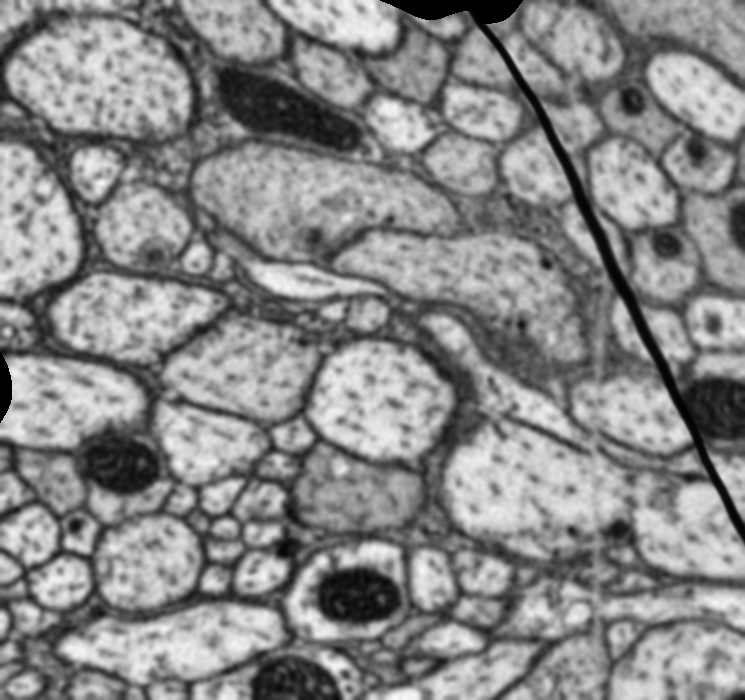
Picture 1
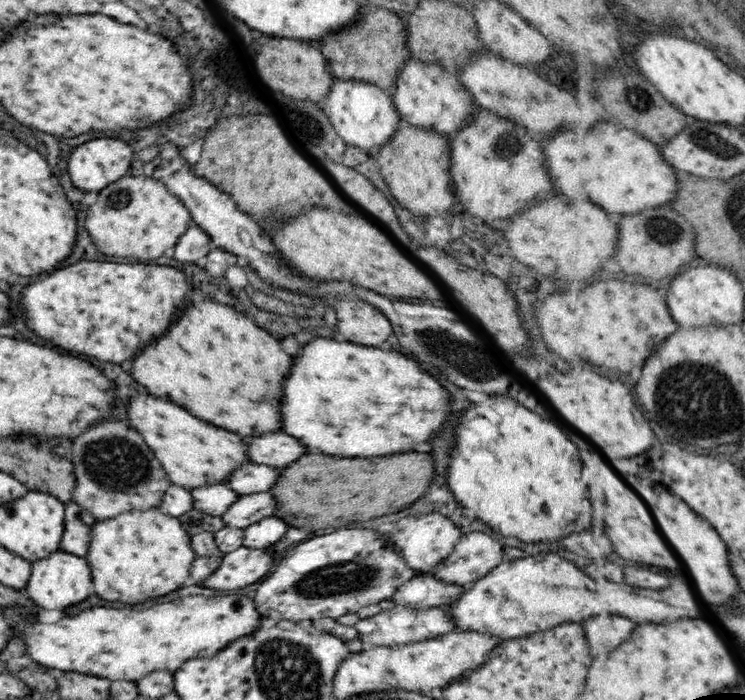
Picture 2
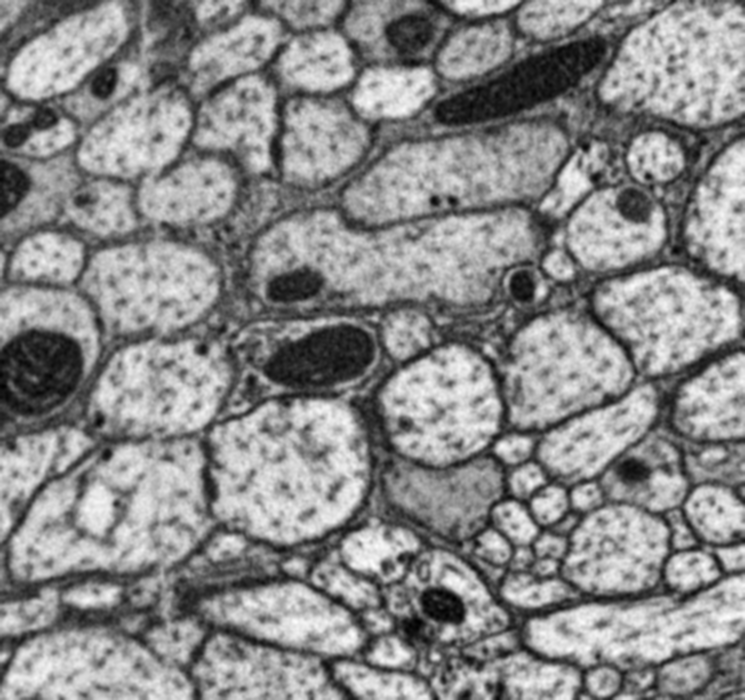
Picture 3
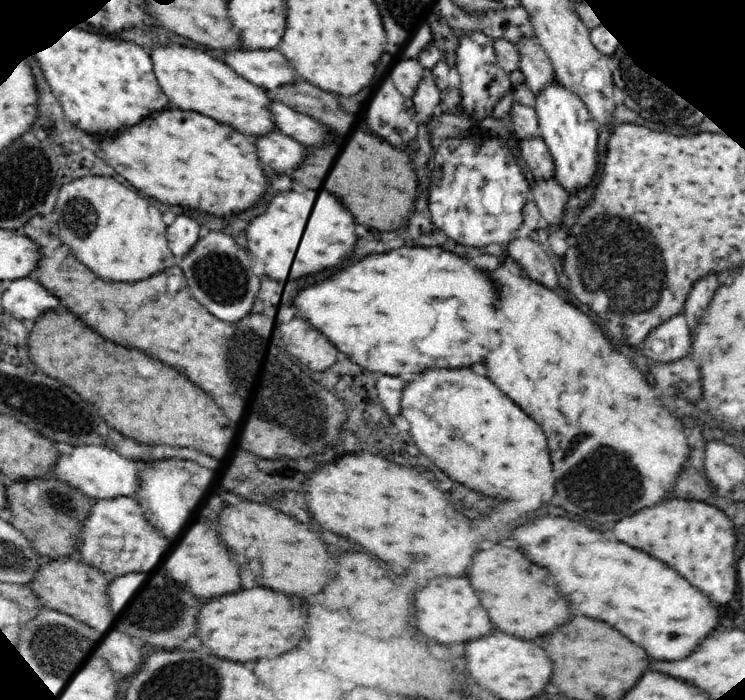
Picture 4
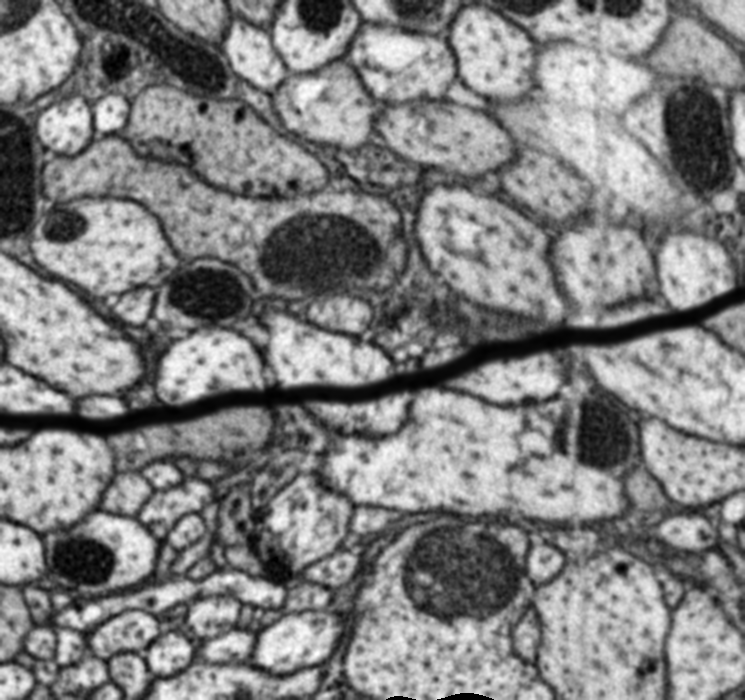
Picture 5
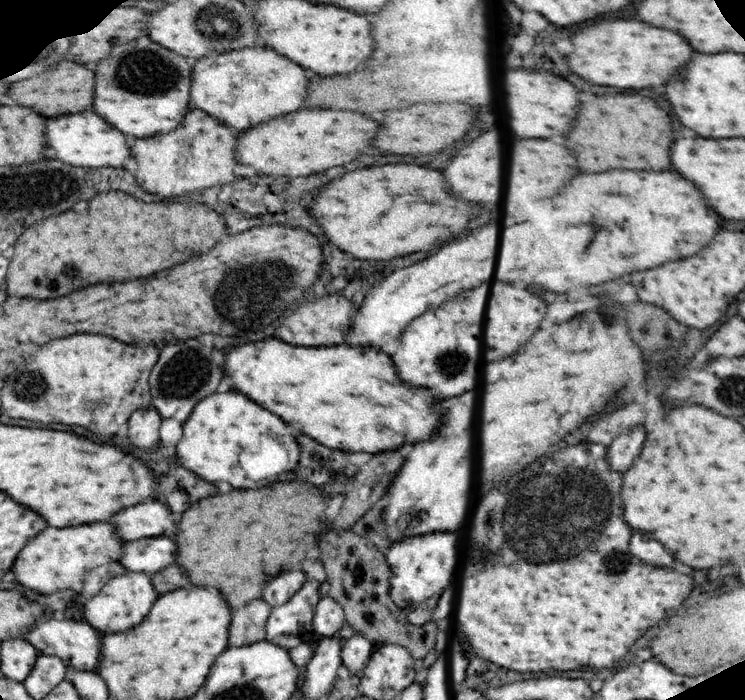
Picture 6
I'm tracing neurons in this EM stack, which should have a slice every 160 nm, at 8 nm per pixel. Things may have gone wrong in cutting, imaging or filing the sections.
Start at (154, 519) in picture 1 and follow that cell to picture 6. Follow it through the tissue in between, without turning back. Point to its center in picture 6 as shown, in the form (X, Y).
(166, 658)

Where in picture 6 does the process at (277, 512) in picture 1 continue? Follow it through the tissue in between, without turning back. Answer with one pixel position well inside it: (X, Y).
(288, 626)

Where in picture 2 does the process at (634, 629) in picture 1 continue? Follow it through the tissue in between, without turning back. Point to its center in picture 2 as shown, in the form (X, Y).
(603, 635)

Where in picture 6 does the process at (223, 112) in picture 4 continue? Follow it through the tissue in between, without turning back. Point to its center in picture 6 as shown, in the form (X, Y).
(55, 561)

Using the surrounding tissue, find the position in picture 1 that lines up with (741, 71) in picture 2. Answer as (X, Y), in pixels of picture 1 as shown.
(716, 64)

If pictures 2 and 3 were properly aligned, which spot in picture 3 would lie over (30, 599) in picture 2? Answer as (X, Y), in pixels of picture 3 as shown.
(711, 591)

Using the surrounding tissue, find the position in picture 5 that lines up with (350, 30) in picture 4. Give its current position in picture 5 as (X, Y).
(82, 499)

